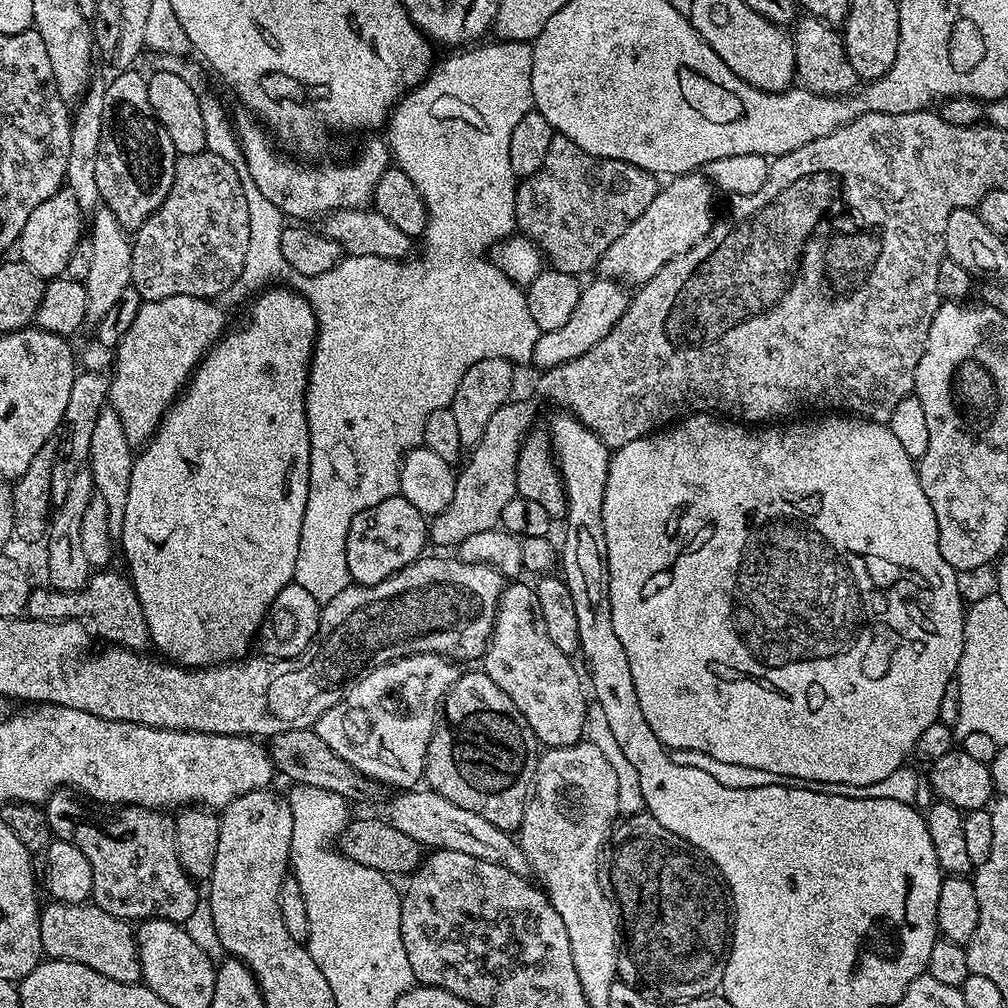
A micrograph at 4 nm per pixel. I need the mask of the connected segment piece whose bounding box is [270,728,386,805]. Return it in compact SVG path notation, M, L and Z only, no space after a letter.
M312 728L286 730L271 737L270 755L273 769L279 775L281 772L286 779L292 780L288 782L293 785L305 784L318 790L330 790L344 800L349 802L358 800L362 804L379 805L385 799L386 785L381 780L371 780L366 774L354 770L350 762L338 758L338 754L334 754L334 750L330 750L330 746L326 746L326 742L322 742L322 738L318 738L318 734Z

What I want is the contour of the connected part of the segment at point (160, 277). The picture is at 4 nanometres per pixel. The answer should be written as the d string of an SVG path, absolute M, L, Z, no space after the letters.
M205 150L198 154L186 154L185 156L177 155L174 186L170 190L166 202L162 202L162 206L158 206L158 210L154 210L154 214L150 214L150 218L146 218L146 222L142 222L142 226L135 229L134 239L132 240L132 261L130 262L130 270L132 271L131 287L138 290L141 301L161 300L162 298L174 298L175 296L220 298L216 296L222 295L227 288L228 291L235 289L236 282L240 279L246 262L246 246L250 246L250 210L246 210L245 181L240 180L235 166L226 157L219 156L218 153L212 151Z

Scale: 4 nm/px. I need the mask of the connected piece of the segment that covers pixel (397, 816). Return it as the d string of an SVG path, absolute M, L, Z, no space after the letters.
M424 786L415 790L400 790L395 795L392 801L389 799L383 805L383 819L402 830L402 834L410 834L410 838L414 838L425 849L458 850L458 854L474 854L474 858L506 866L506 870L519 876L529 875L528 859L513 833L503 832L501 828L494 826L494 822L486 822L486 818L481 818L470 810L462 810L462 806L454 806L454 802L446 802L442 794Z

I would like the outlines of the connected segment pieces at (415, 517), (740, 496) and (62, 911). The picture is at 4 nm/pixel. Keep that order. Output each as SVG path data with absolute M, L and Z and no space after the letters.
M397 494L386 498L386 502L378 502L378 506L362 510L362 514L350 522L346 538L346 566L355 583L377 584L421 559L426 552L424 547L429 547L429 544L429 521L420 513L418 506L410 506L404 496Z
M689 414L689 415L687 415L687 416L685 416L685 417L683 417L683 419L681 419L681 420L680 420L680 421L679 421L679 422L676 422L676 423L673 423L673 424L672 424L672 425L671 425L671 426L668 426L668 427L665 427L665 428L664 428L664 429L663 429L663 430L657 430L657 431L655 431L655 432L653 432L653 433L652 433L652 435L651 435L651 436L643 436L643 437L642 437L642 438L638 438L638 439L637 439L637 440L635 440L635 441L634 441L634 442L630 442L630 443L629 443L629 444L627 444L627 445L626 445L626 446L622 446L622 447L621 447L621 448L617 448L617 449L615 449L615 451L613 451L613 452L612 452L612 453L611 453L611 456L610 456L610 459L609 459L609 462L608 462L608 477L607 477L607 478L606 478L606 490L605 490L605 491L604 491L604 501L603 501L603 502L602 502L602 522L603 522L603 523L604 523L604 533L605 533L605 534L606 534L606 554L607 554L607 555L608 555L608 581L609 581L609 582L610 582L610 614L611 614L611 615L612 615L612 617L613 617L613 618L614 618L614 630L615 630L615 631L616 631L616 632L617 632L617 633L618 633L618 642L622 642L622 650L626 650L626 659L627 659L627 660L629 660L629 661L630 661L630 675L631 675L631 676L632 676L632 677L634 677L634 690L635 690L635 691L636 691L636 706L637 706L637 708L640 708L640 709L641 709L641 710L642 710L642 718L643 718L643 719L644 719L644 724L645 724L645 725L646 725L646 726L650 726L650 730L654 730L654 734L655 734L655 735L656 735L656 737L657 737L657 738L659 738L659 740L660 740L660 743L661 743L661 744L663 744L663 745L664 745L664 747L665 747L665 748L667 748L667 749L669 749L669 750L675 750L675 749L677 749L677 748L681 748L681 749L682 749L682 750L698 750L698 751L699 751L699 752L701 752L701 753L702 753L702 754L710 754L710 758L718 758L718 762L730 762L730 763L734 763L734 764L741 764L741 765L742 765L742 766L750 766L750 767L751 767L751 768L753 768L753 769L754 769L754 770L766 770L766 771L767 771L767 772L769 772L769 773L770 773L770 774L778 774L778 775L779 775L779 776L780 776L780 777L781 777L781 778L787 778L787 779L788 779L788 780L789 780L789 781L792 781L792 782L807 782L807 783L808 783L808 784L809 784L809 785L812 785L812 786L835 786L835 785L838 785L838 784L845 784L845 785L846 785L846 786L870 786L870 785L871 785L871 784L873 784L873 783L874 783L874 782L882 782L882 778L887 778L887 776L889 776L889 774L894 774L894 770L898 770L898 769L899 769L899 768L903 768L903 767L905 767L905 764L906 764L906 761L907 761L907 760L904 760L904 759L906 759L906 758L907 758L907 756L909 756L909 757L911 757L911 756L912 756L912 755L913 755L913 753L915 753L915 751L916 751L916 743L917 743L917 742L918 742L918 738L922 738L922 734L923 734L923 733L924 733L924 731L925 731L925 730L926 730L926 726L930 726L930 725L931 725L931 724L935 724L935 723L937 723L937 720L938 720L938 706L942 706L942 694L946 694L946 686L947 686L947 685L948 685L948 684L950 684L950 683L953 683L953 680L954 680L954 677L955 677L955 675L956 675L956 667L957 667L957 666L958 666L958 662L959 662L959 661L960 661L960 659L961 659L961 658L962 658L962 646L963 646L963 645L964 645L964 618L965 618L965 615L966 615L966 604L965 604L965 601L963 601L963 602L962 602L962 601L960 601L960 584L959 584L959 582L958 582L958 581L956 581L956 579L958 579L958 573L957 573L957 571L956 571L956 569L955 569L955 568L952 568L952 567L951 567L951 566L950 566L950 562L946 562L946 558L942 558L942 550L938 550L938 522L937 522L937 521L936 521L936 519L935 519L935 518L934 518L934 506L930 506L930 498L926 498L926 490L922 490L922 482L921 482L921 481L920 481L920 473L919 473L919 471L918 471L918 468L917 468L917 465L916 465L916 464L915 464L915 463L914 463L914 462L913 462L913 460L912 460L912 459L911 459L911 458L910 458L910 454L906 454L906 450L902 450L902 445L900 445L900 443L898 443L898 438L894 438L894 434L893 434L893 433L892 433L892 432L891 432L891 430L889 430L889 428L888 428L888 425L887 425L887 424L875 424L875 422L873 422L873 421L872 421L872 420L861 420L861 419L859 419L859 418L853 418L853 417L852 417L852 416L851 416L851 415L848 415L848 414L828 414L828 415L825 415L825 416L824 416L824 417L823 417L823 418L816 418L816 419L820 419L820 420L808 420L808 419L812 419L812 418L804 418L804 419L801 419L801 420L804 420L804 421L802 421L802 422L801 422L801 424L792 424L792 423L796 423L796 422L788 422L788 423L785 423L785 424L784 424L784 425L783 425L783 426L749 426L749 425L747 425L747 424L745 424L745 423L743 423L743 422L733 422L733 421L732 421L732 420L731 420L731 419L728 419L728 418L721 418L721 417L720 417L720 416L719 416L719 415L716 415L716 414Z
M45 903L40 914L40 933L45 957L82 962L82 966L90 966L90 970L114 982L141 983L140 959L133 925L114 914L106 914L106 910L97 904Z

